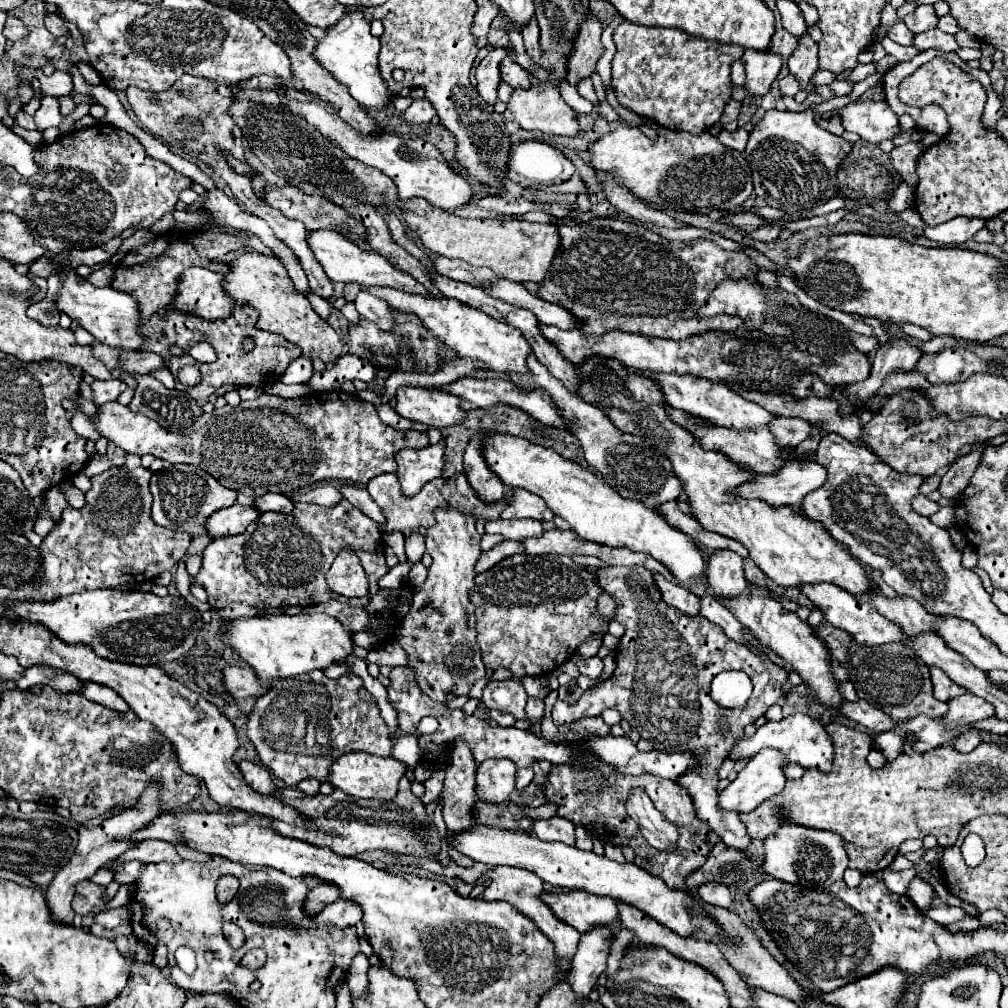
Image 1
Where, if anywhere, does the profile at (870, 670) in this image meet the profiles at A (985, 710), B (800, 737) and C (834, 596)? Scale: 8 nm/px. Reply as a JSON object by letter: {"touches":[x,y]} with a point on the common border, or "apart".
{"A":{"touches":[947,709]},"B":"apart","C":{"touches":[879,645]}}

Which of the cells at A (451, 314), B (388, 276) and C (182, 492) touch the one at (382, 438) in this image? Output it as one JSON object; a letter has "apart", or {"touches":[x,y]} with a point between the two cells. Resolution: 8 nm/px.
{"A":"apart","B":"apart","C":{"touches":[205,472]}}

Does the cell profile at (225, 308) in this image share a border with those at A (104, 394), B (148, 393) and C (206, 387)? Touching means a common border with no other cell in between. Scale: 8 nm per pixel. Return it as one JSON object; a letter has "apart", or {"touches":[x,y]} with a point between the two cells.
{"A":"apart","B":"apart","C":{"touches":[203,317]}}

